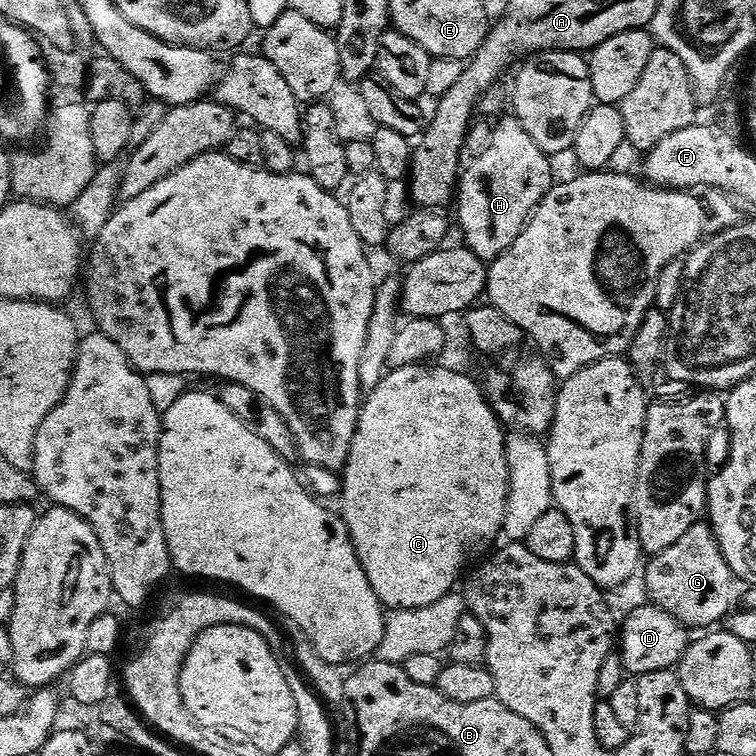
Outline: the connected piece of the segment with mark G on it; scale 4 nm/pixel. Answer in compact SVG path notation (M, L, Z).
M707 522L690 526L690 530L686 530L686 534L682 534L674 546L670 546L670 550L651 557L643 576L644 584L652 595L649 596L651 603L666 610L666 614L689 630L715 629L719 620L724 622L731 617L742 600L740 579L734 570L730 570L730 562L726 562L712 525Z

